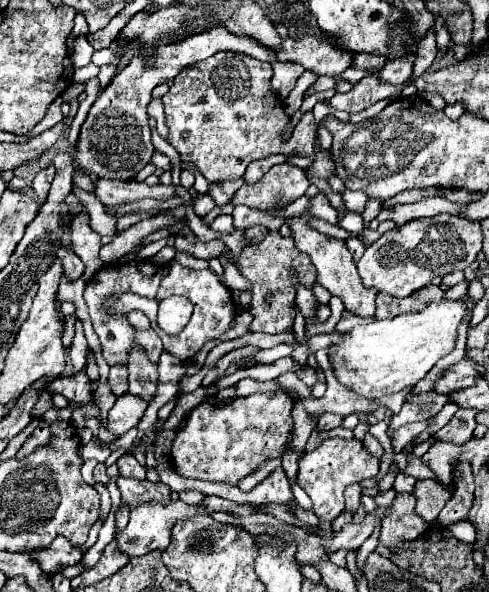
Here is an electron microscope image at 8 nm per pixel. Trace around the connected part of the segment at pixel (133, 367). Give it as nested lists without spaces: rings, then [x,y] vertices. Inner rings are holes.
[[[132,352],[128,360],[128,374],[130,374],[130,394],[140,396],[146,402],[152,402],[156,396],[158,386],[158,372],[156,366],[146,360],[142,352]]]

